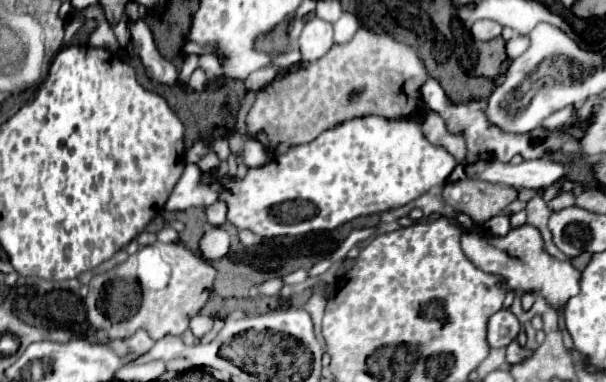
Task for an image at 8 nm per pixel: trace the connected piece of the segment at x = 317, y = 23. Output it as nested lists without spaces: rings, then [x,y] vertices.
[[[312,18],[306,22],[300,38],[298,48],[306,62],[314,62],[322,58],[332,48],[332,24],[322,18]]]

